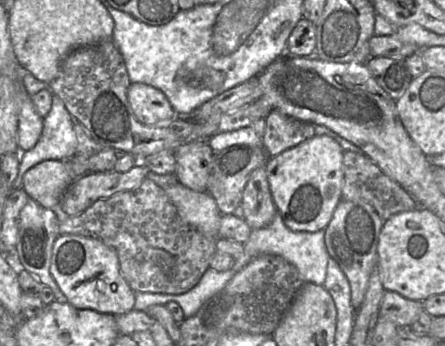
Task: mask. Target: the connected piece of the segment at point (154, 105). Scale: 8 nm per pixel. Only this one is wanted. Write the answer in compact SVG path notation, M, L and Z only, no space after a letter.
M130 83L127 99L135 118L142 124L155 126L177 116L165 94L153 86Z

